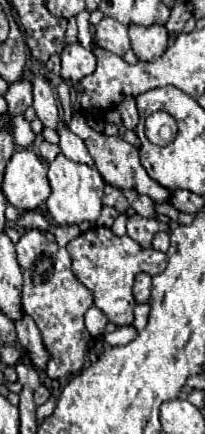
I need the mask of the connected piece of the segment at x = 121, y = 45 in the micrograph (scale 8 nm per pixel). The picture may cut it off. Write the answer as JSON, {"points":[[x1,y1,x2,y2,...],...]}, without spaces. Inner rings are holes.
{"points":[[104,17,96,25,96,41,102,49,116,53,118,57,124,57,124,53,130,49,128,27,112,17]]}

